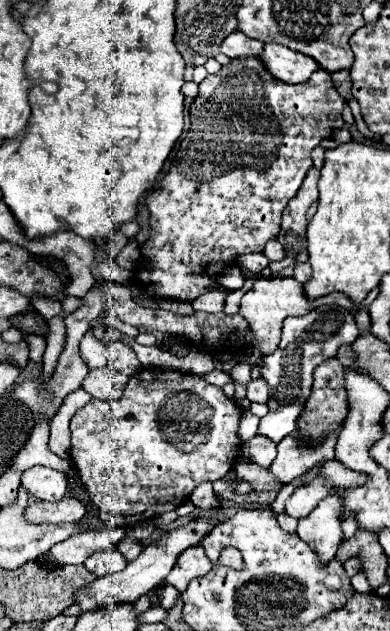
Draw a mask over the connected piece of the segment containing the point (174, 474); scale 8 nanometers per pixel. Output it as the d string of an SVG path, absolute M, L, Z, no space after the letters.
M144 368L134 374L126 386L126 392L116 402L90 400L70 420L72 448L70 454L76 462L80 478L88 488L90 500L100 510L102 520L108 526L132 526L146 518L156 518L164 512L176 510L192 490L210 480L220 480L234 466L240 456L240 422L242 410L226 398L222 388L208 384L204 378L178 372Z

